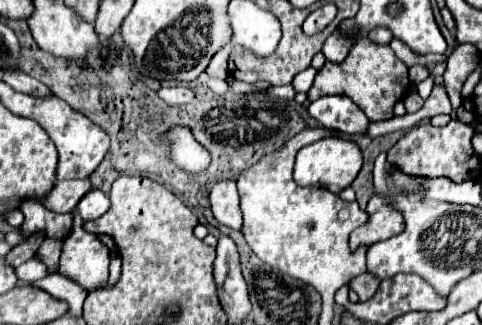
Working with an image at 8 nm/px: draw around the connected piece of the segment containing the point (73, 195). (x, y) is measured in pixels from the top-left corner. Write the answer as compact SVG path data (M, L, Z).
M63 180L51 190L45 206L55 212L73 210L71 204L75 206L83 198L83 194L89 192L89 186L91 186L89 180Z

